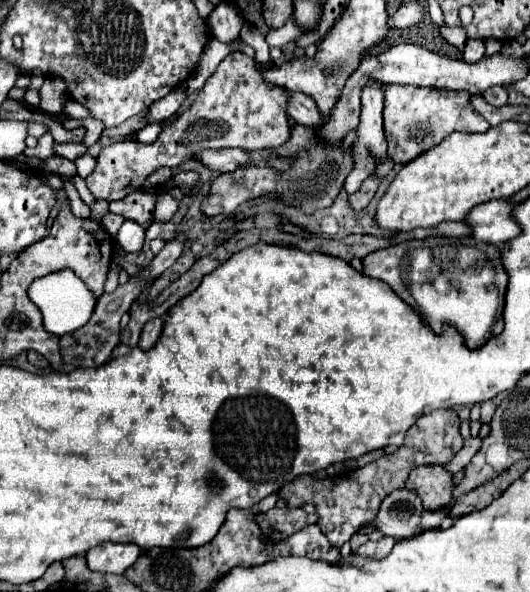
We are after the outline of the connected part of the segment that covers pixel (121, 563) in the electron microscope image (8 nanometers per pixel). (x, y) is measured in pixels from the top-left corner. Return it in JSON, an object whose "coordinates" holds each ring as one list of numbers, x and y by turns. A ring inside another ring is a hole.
{"coordinates":[[104,542,102,546,96,546,88,550,86,562,96,572,112,572,122,574,126,568,130,568,140,556,140,548,134,542,116,544,116,542]]}

